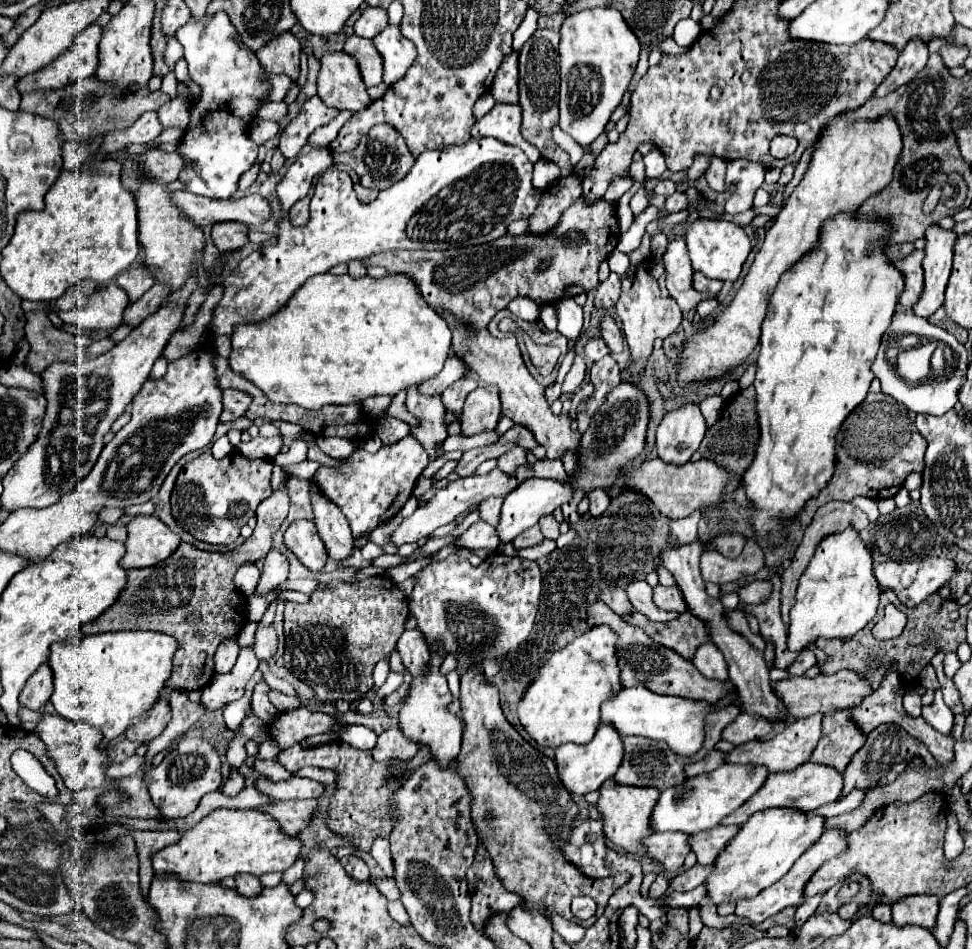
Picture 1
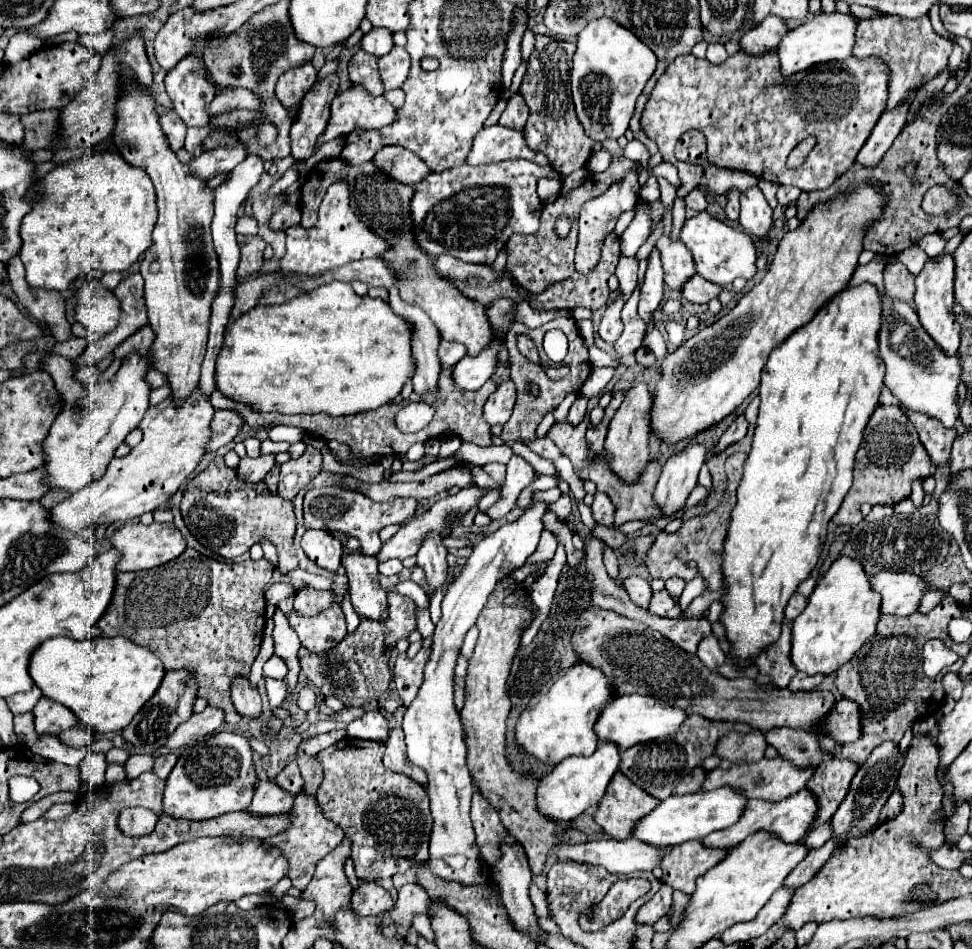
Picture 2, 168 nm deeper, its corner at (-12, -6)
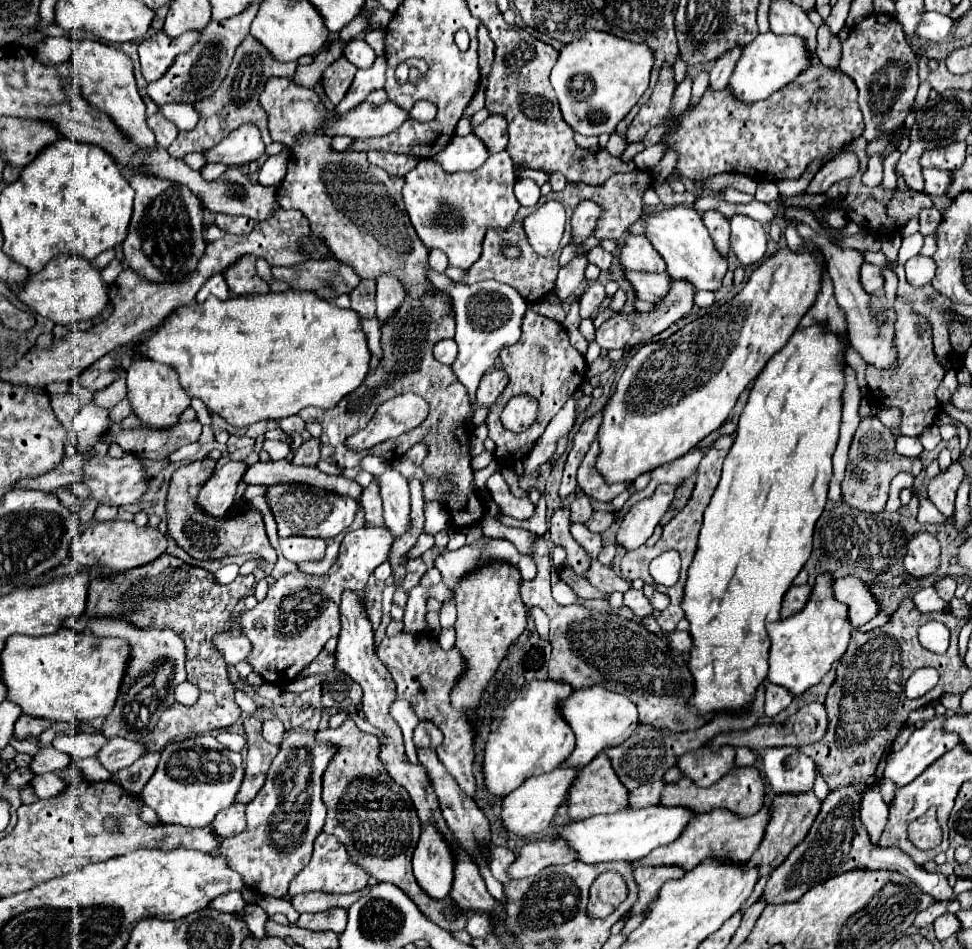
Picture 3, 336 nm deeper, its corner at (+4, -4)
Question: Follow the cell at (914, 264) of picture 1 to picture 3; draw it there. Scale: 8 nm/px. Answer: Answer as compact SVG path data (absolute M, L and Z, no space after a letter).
M864 263L864 267L860 269L860 281L864 283L866 291L880 291L884 289L884 275L882 275L882 267L872 265L872 263Z

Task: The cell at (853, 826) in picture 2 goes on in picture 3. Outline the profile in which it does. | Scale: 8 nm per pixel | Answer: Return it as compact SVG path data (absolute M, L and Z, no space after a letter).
M854 783L842 785L828 793L828 797L822 801L820 813L818 813L816 821L812 823L804 841L800 845L796 845L790 851L790 855L784 859L784 863L772 871L770 881L766 883L766 889L762 893L770 905L794 901L800 895L804 895L810 887L814 887L816 883L822 883L824 879L830 879L832 875L840 875L852 867L900 871L902 875L912 879L924 893L934 895L936 901L946 901L952 897L952 887L942 873L930 873L922 865L916 865L912 861L912 857L906 855L904 851L900 851L900 849L896 851L894 847L882 849L870 841L870 835L868 835L864 823L860 821L860 801L862 801L862 793L856 791Z

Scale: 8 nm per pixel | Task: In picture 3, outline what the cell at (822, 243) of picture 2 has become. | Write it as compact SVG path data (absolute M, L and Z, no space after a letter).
M804 241L800 251L790 251L786 245L760 263L752 271L744 289L728 303L708 311L664 341L642 345L626 363L616 393L604 407L598 431L600 455L596 459L596 469L604 475L604 479L608 479L608 483L632 483L640 473L652 471L686 455L698 445L698 441L716 431L728 419L740 393L758 377L766 361L784 347L804 313L812 307L816 295L820 293L824 269L826 259L816 245Z

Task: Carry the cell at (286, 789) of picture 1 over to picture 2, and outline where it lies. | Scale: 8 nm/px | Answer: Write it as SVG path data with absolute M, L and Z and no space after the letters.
M260 781L246 811L252 815L284 815L292 809L294 797L296 793L280 789L274 781Z

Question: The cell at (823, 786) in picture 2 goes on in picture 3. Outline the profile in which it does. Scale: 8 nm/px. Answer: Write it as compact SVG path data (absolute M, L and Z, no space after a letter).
M812 791L774 795L774 797L772 797L772 805L774 805L774 809L772 809L772 819L770 819L770 823L768 823L764 841L762 841L762 845L758 847L758 851L752 855L752 859L748 861L746 867L758 865L762 875L768 875L772 869L776 869L776 867L788 857L788 853L806 837L810 825L814 823L816 815L818 815L818 811L820 811L820 803L822 803L822 801L820 801Z

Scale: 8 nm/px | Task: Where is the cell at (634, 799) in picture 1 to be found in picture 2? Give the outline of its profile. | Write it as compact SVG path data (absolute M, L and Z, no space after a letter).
M620 771L612 777L608 793L598 803L594 821L614 839L628 839L638 819L648 815L660 801L636 787Z

